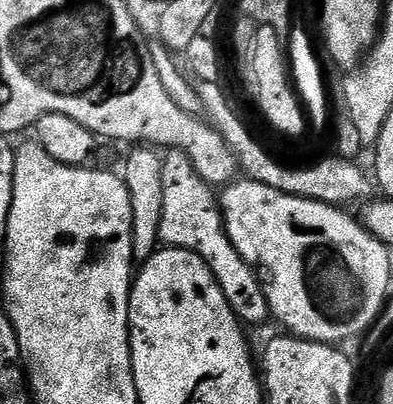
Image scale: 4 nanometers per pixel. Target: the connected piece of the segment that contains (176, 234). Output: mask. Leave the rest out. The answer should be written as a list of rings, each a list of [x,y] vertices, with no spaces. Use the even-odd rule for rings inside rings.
[[[171,149],[163,157],[162,167],[164,216],[160,219],[159,243],[166,248],[187,250],[200,256],[200,260],[208,264],[212,276],[220,284],[239,322],[247,327],[264,325],[266,318],[271,317],[270,305],[266,302],[266,295],[262,293],[257,273],[238,255],[238,249],[231,244],[230,238],[226,235],[222,208],[215,191],[207,182],[200,180],[200,176],[194,171],[194,165],[190,163],[189,156],[184,152]]]

